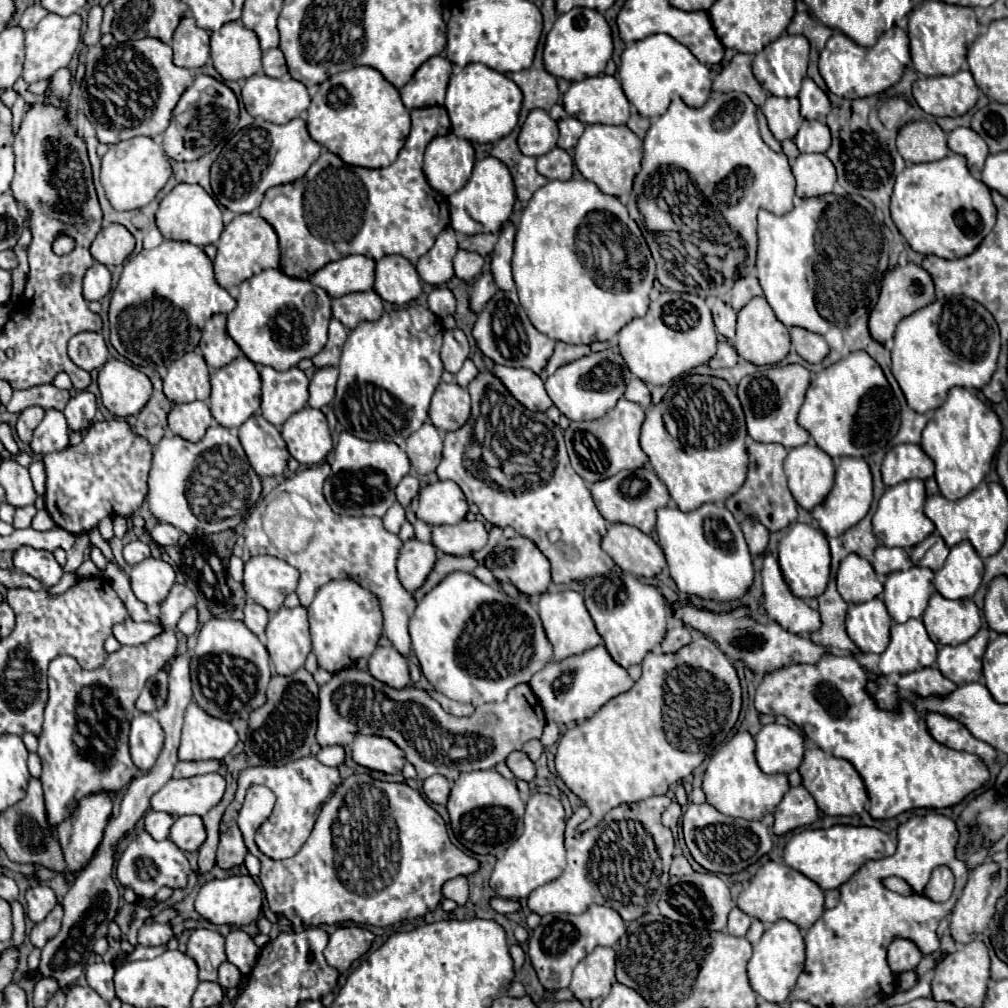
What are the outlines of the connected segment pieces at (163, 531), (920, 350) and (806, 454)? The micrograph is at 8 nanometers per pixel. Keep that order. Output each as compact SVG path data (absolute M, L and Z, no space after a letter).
M159 522L159 524L151 530L153 540L155 540L157 544L161 544L161 546L173 546L173 544L177 544L179 534L181 534L181 532L179 532L175 526L163 524L163 522Z
M961 296L949 300L935 300L927 308L921 308L919 312L913 312L911 316L899 322L899 328L895 330L895 346L891 348L891 360L893 360L891 372L899 382L909 406L919 414L929 414L945 402L947 392L953 386L961 386L967 390L983 388L995 372L997 356L999 356L997 322L993 320L991 312L985 306L981 306L971 298Z
M809 440L807 444L789 450L785 474L797 504L805 510L813 510L813 506L821 504L833 488L835 466L831 456Z

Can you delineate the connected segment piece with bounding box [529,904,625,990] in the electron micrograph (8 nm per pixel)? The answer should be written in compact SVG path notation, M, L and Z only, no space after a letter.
M591 904L587 912L579 916L547 914L543 916L541 924L529 936L529 958L539 976L539 982L547 990L561 990L569 986L573 968L595 946L615 946L621 936L625 936L625 922L613 908L607 908L601 904Z

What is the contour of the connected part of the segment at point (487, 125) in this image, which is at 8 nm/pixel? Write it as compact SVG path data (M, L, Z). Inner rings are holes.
M467 64L461 72L451 76L445 108L449 112L455 136L477 144L489 144L501 140L517 126L521 102L523 92L505 74L491 70L485 64Z

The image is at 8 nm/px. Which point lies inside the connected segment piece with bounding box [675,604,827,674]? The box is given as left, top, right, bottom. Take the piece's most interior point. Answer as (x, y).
(764, 648)

